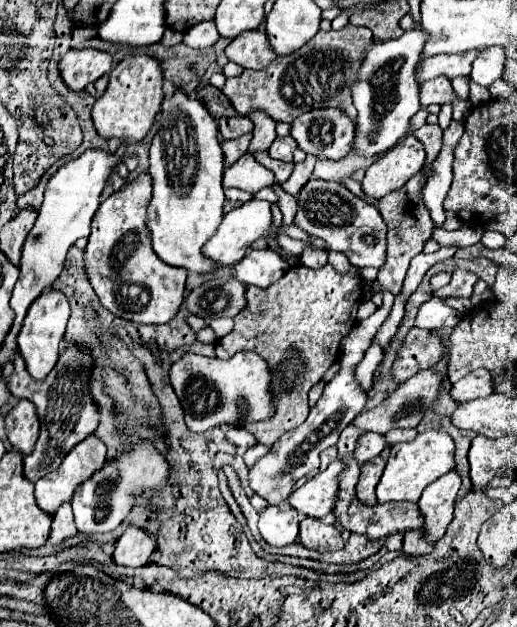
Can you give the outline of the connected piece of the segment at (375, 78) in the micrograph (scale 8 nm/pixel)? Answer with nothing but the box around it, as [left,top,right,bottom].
[353,28,425,156]

